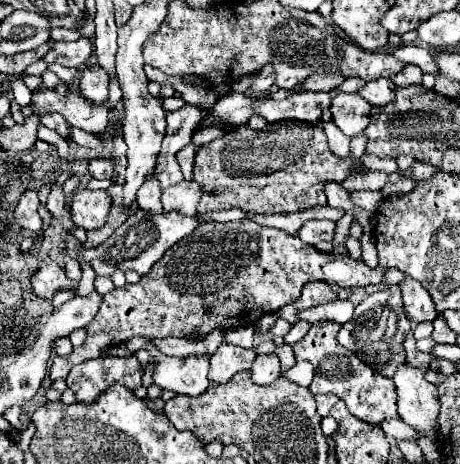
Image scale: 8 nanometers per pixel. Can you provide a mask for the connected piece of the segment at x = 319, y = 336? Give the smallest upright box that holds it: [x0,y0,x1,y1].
[293,321,397,425]

